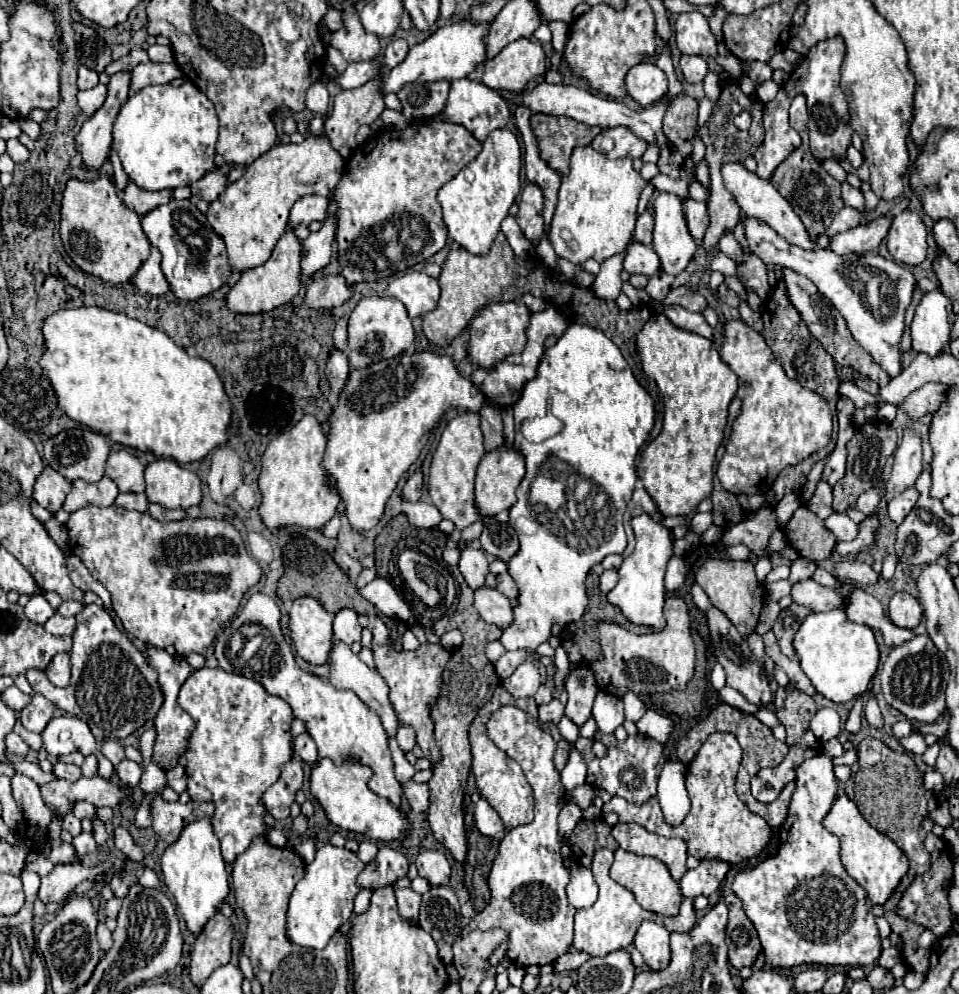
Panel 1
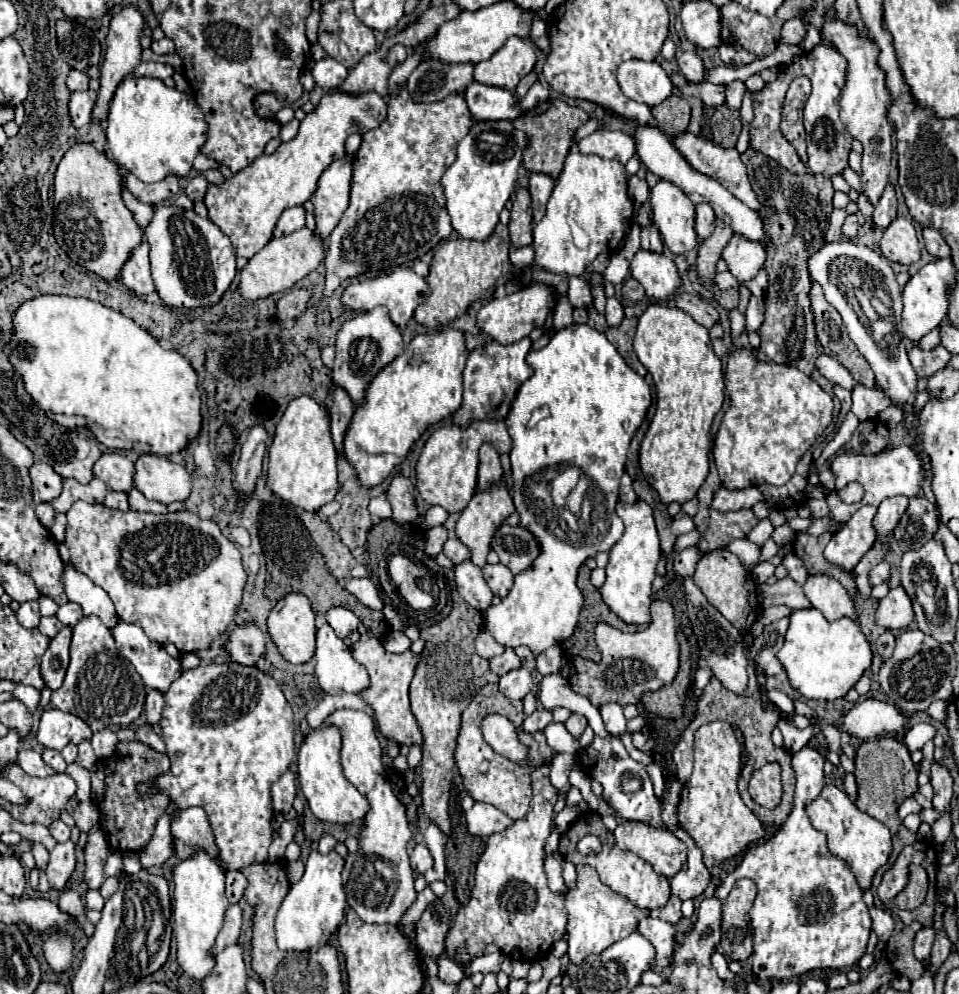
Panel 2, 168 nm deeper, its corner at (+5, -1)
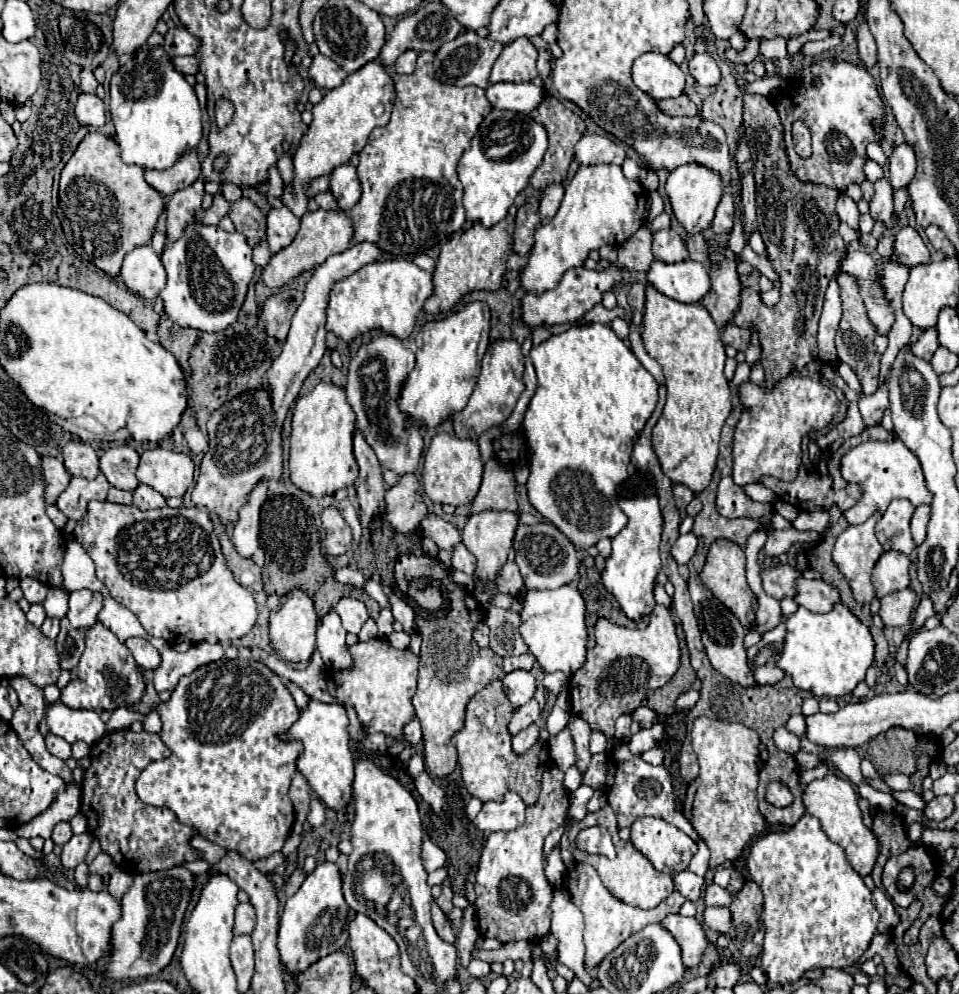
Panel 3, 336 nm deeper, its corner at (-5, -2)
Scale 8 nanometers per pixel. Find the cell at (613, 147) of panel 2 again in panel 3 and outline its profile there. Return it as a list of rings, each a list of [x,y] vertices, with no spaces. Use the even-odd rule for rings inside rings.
[[[584,135],[574,147],[574,161],[580,165],[600,165],[600,163],[622,165],[624,159],[626,151],[622,149],[622,145],[600,135]]]

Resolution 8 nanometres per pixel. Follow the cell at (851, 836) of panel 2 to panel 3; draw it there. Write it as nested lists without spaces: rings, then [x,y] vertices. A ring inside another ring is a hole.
[[[828,773],[822,779],[814,779],[810,785],[806,785],[802,801],[804,801],[806,811],[820,819],[822,831],[844,849],[846,859],[852,865],[852,869],[860,873],[862,877],[870,875],[880,847],[878,847],[878,839],[874,837],[874,833],[866,829],[862,823],[862,813],[858,809],[858,797],[852,789],[852,783],[834,773]]]

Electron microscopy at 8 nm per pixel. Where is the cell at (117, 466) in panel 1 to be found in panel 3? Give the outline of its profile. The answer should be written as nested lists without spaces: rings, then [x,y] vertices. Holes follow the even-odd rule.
[[[116,445],[104,451],[100,457],[100,471],[106,475],[108,483],[118,489],[134,491],[138,487],[136,481],[138,453],[130,445]]]

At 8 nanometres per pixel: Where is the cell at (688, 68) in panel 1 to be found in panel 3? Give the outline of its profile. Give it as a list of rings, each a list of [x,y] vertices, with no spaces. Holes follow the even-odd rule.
[[[698,51],[690,61],[690,73],[698,85],[714,87],[720,81],[720,67],[712,55],[706,51]]]

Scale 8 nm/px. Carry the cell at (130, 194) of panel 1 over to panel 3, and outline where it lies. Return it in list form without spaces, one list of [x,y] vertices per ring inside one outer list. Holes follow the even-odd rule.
[[[198,151],[184,153],[184,157],[180,157],[180,161],[176,161],[176,165],[168,169],[162,169],[162,171],[148,169],[144,175],[148,185],[152,185],[156,191],[160,191],[168,199],[176,191],[190,187],[200,177]]]

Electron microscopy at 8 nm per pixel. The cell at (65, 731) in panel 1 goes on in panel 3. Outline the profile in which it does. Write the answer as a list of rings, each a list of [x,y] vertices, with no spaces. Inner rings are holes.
[[[56,701],[54,705],[48,707],[46,721],[48,721],[50,733],[66,739],[68,743],[84,741],[88,745],[94,745],[106,733],[106,725],[96,711],[70,709],[62,701]]]

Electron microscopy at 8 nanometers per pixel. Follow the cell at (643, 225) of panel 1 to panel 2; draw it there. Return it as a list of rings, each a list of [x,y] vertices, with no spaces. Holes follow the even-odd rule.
[[[648,224],[648,226],[642,226],[642,232],[640,232],[640,242],[642,242],[642,248],[644,250],[652,250],[652,252],[662,252],[662,238],[660,238],[660,232],[656,230],[656,226]]]

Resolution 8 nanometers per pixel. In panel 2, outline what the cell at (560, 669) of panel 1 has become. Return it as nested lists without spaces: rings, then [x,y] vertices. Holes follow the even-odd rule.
[[[548,674],[542,678],[540,682],[540,690],[538,690],[538,700],[546,710],[554,710],[556,706],[564,706],[570,712],[578,712],[582,716],[586,716],[588,724],[592,726],[592,730],[598,736],[606,736],[608,732],[604,730],[604,722],[598,714],[598,710],[590,704],[590,700],[586,696],[580,696],[572,690],[570,682],[566,678],[562,678],[560,674]]]

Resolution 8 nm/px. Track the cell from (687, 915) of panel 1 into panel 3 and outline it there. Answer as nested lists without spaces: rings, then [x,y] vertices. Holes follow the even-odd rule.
[[[576,863],[572,869],[564,875],[564,889],[574,901],[574,905],[580,907],[586,919],[586,931],[584,931],[584,943],[586,943],[586,967],[596,967],[610,951],[614,951],[622,941],[626,941],[632,933],[644,929],[648,923],[658,923],[670,913],[678,913],[680,905],[686,901],[678,891],[674,891],[670,897],[666,897],[658,907],[654,909],[638,909],[632,905],[622,903],[620,899],[612,897],[610,891],[602,885],[598,873],[594,867],[586,863]]]

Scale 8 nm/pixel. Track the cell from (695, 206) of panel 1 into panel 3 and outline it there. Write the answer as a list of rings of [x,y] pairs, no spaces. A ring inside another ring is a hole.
[[[724,193],[716,209],[716,217],[712,221],[712,231],[716,235],[722,235],[722,233],[730,233],[732,227],[734,227],[734,197],[730,193]]]

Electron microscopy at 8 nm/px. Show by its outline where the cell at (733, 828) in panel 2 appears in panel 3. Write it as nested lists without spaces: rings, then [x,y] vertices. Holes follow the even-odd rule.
[[[710,717],[694,719],[692,747],[698,755],[700,775],[690,783],[684,799],[684,817],[710,849],[710,869],[736,859],[744,847],[764,831],[764,817],[758,811],[758,759],[760,737],[742,723],[716,721]]]

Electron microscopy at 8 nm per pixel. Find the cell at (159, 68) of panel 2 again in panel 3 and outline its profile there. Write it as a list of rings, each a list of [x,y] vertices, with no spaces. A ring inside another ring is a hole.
[[[174,57],[174,65],[184,75],[196,75],[198,73],[196,57]]]

